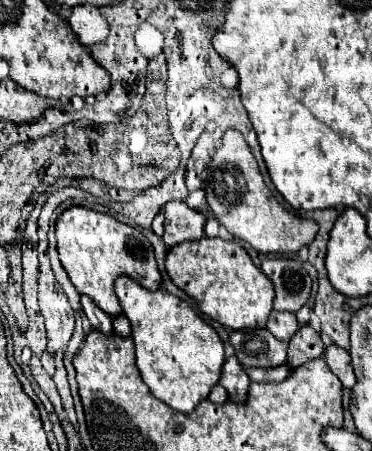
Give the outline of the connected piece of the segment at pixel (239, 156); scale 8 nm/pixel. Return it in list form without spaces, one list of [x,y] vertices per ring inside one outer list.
[[[227,130],[223,134],[223,144],[209,162],[203,188],[211,212],[229,230],[229,234],[251,244],[263,254],[293,254],[303,246],[309,246],[317,236],[319,224],[315,224],[315,220],[305,220],[287,212],[265,186],[257,160],[239,130]]]

